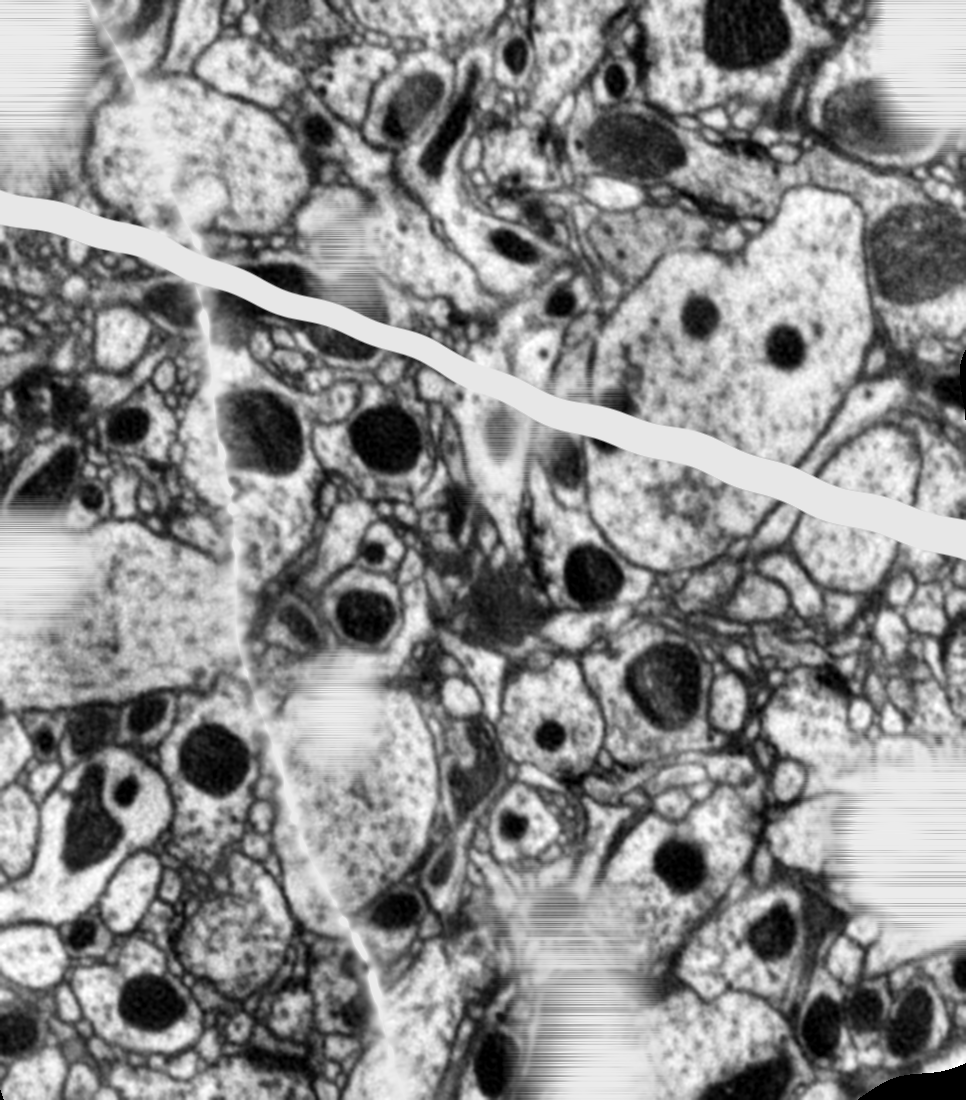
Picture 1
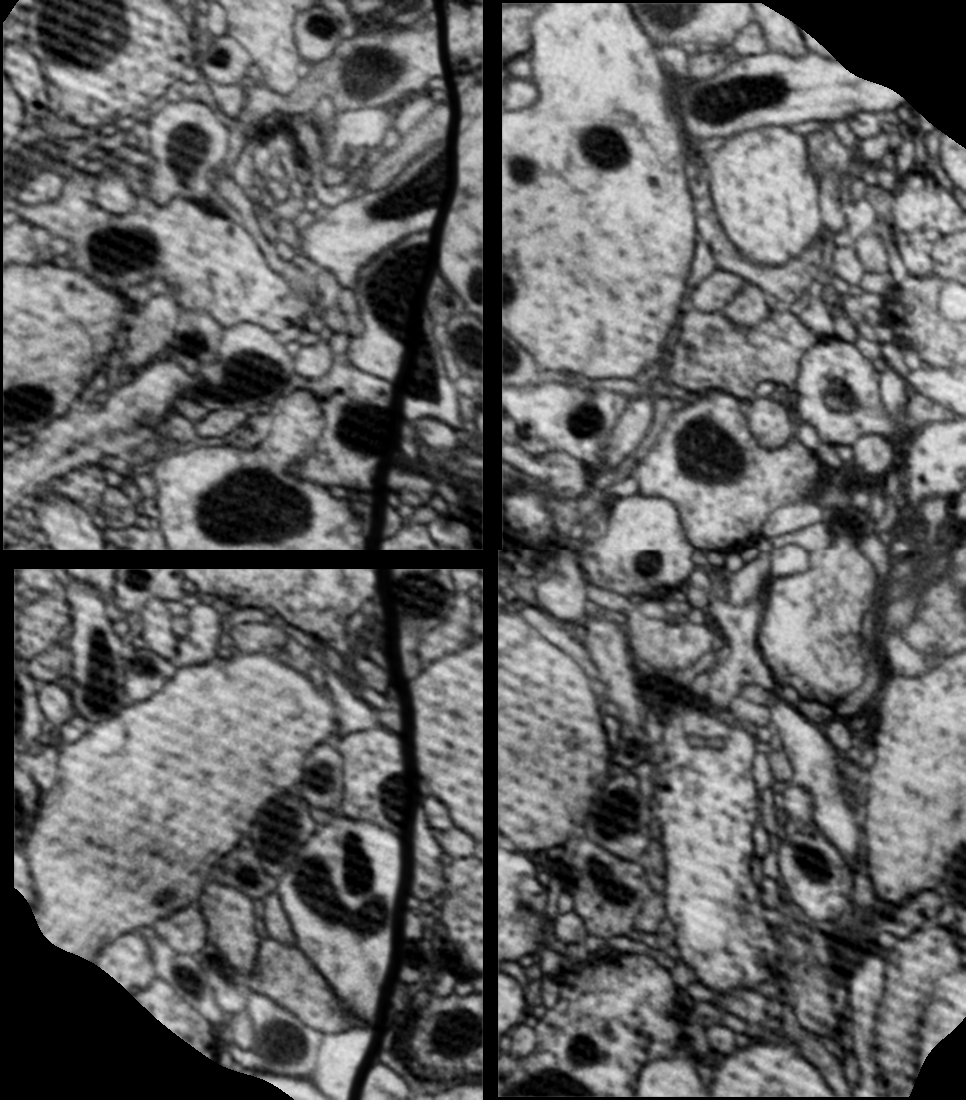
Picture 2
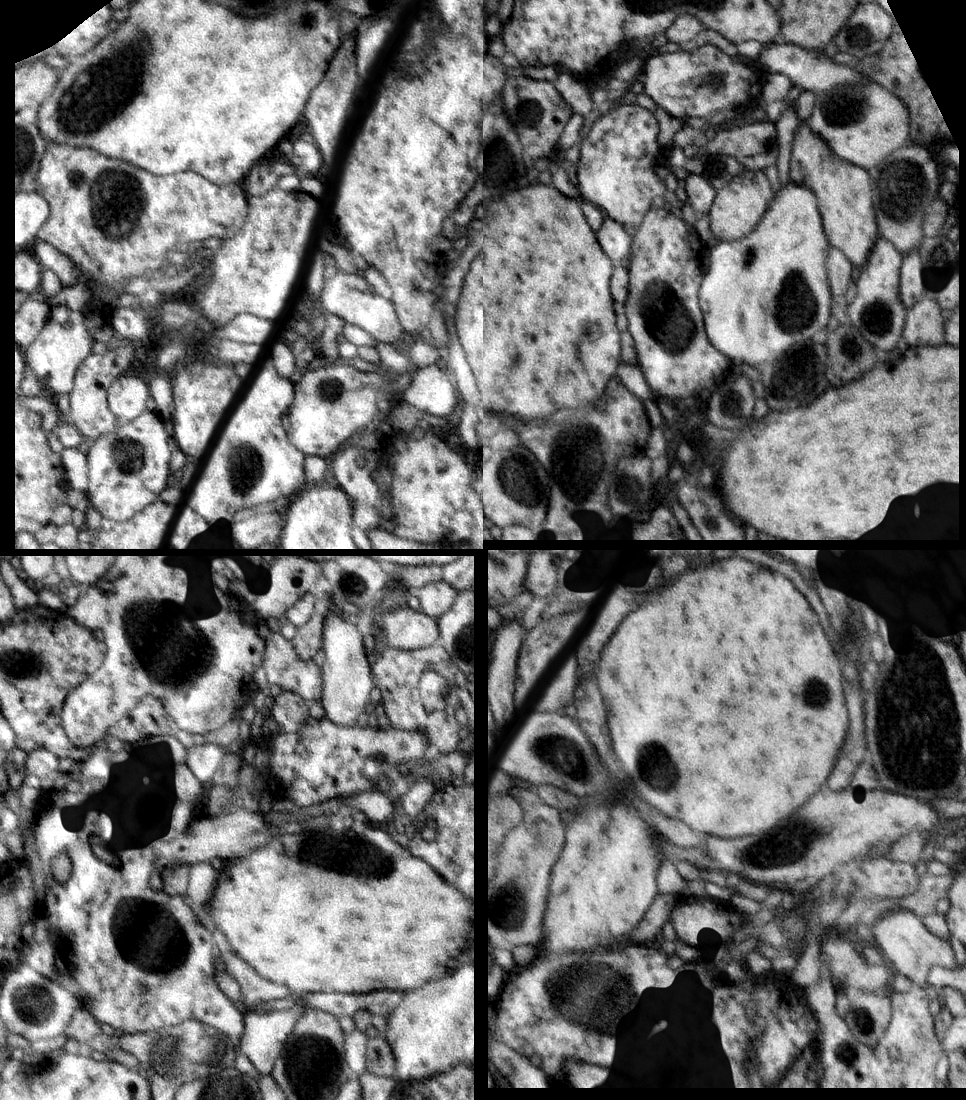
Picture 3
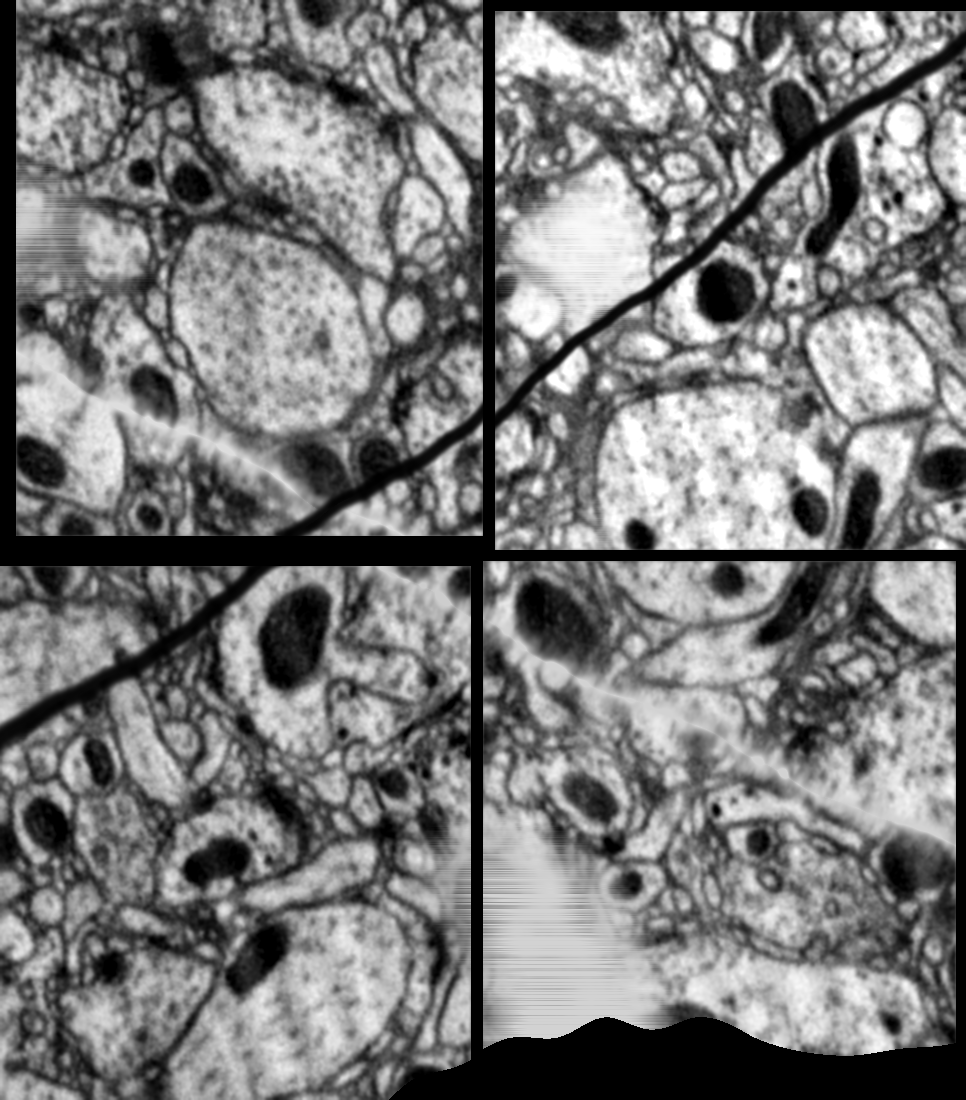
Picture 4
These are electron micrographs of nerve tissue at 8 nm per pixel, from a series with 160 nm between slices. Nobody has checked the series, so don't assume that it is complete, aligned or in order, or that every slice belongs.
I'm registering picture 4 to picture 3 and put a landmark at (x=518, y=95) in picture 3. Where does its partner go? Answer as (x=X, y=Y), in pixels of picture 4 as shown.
(x=155, y=144)

